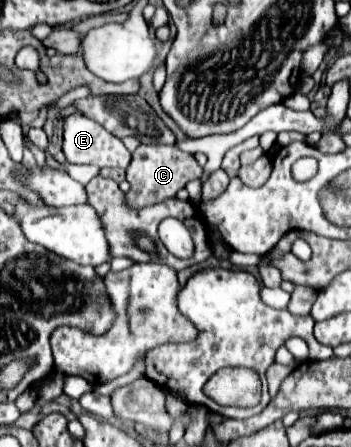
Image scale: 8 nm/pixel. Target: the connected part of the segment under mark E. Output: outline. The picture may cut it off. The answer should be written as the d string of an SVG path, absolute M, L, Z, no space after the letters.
M81 114L63 120L63 154L71 164L95 164L99 168L127 168L131 152L101 124Z

